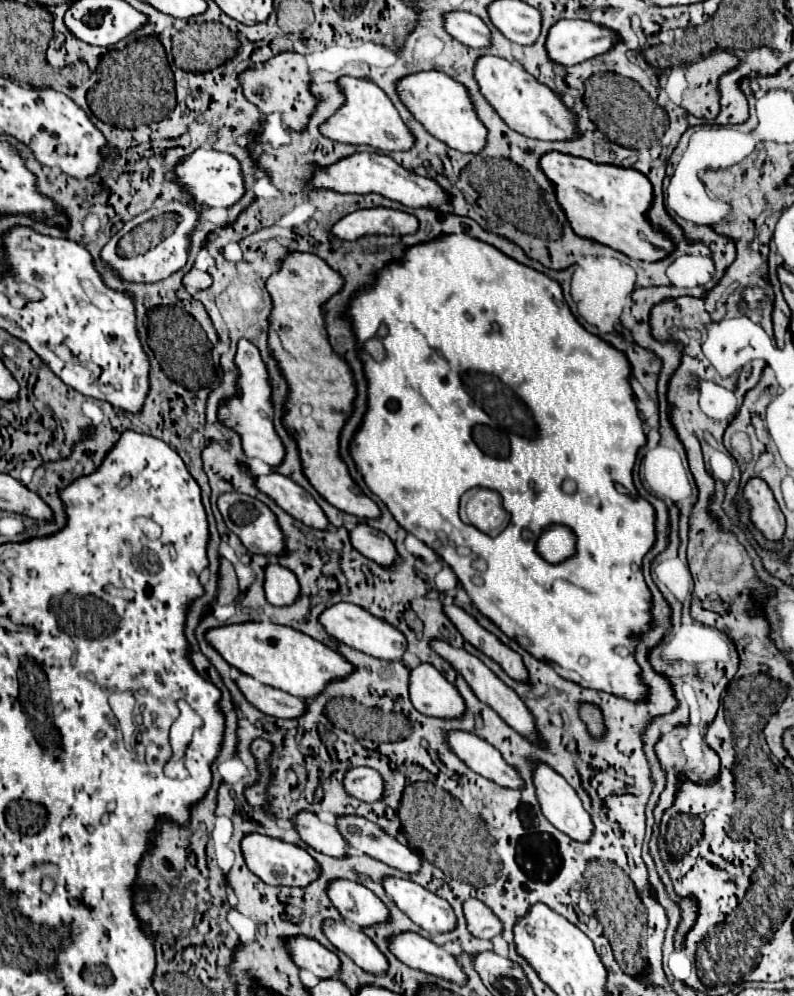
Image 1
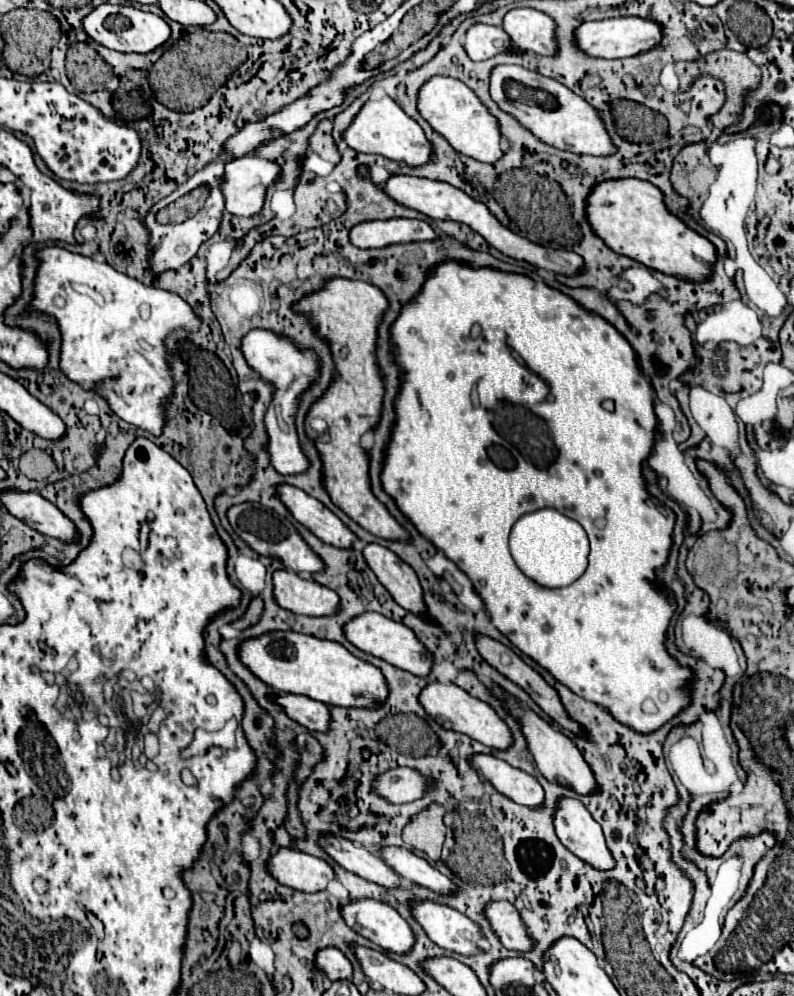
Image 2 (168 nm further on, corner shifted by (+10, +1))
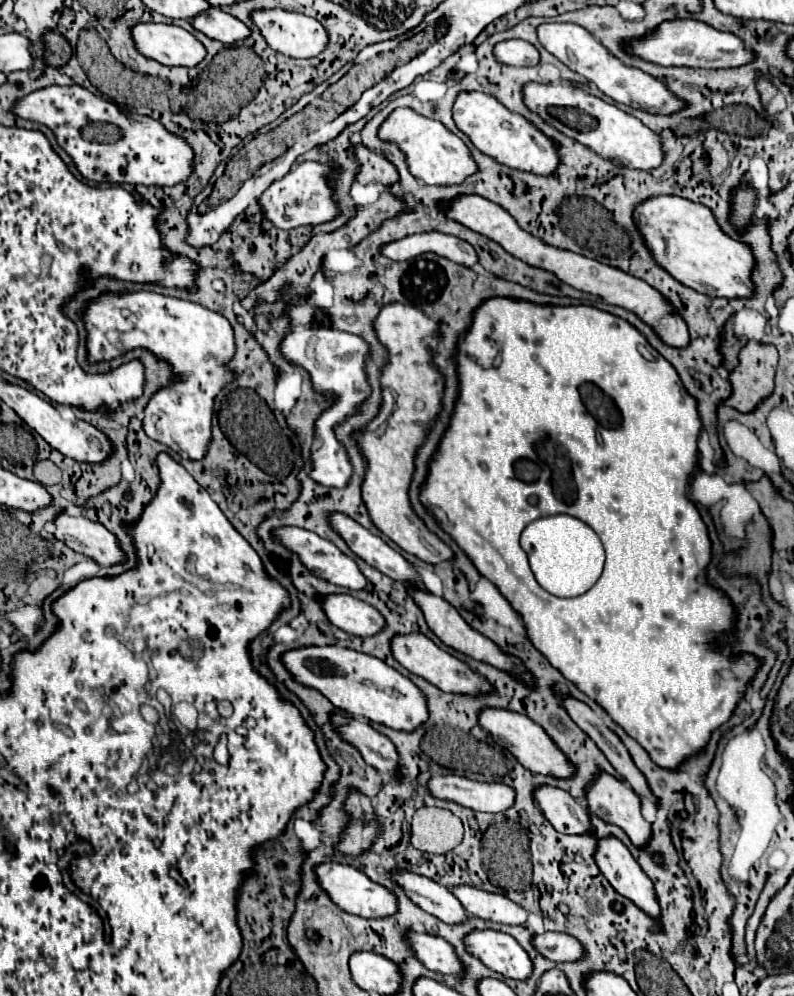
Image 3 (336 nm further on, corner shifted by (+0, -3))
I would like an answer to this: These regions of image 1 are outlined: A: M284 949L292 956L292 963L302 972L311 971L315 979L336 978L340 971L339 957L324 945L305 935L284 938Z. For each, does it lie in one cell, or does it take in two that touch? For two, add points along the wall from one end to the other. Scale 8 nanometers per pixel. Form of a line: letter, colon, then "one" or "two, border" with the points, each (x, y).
A: one

